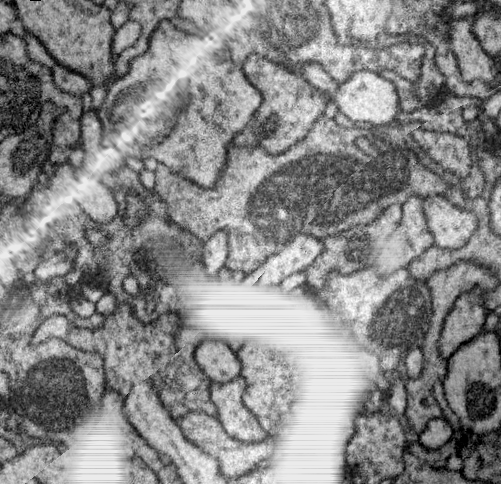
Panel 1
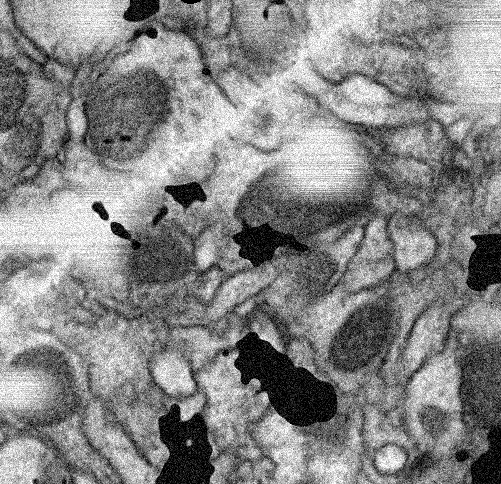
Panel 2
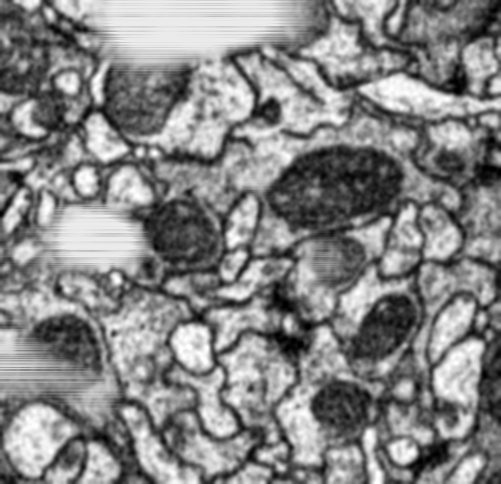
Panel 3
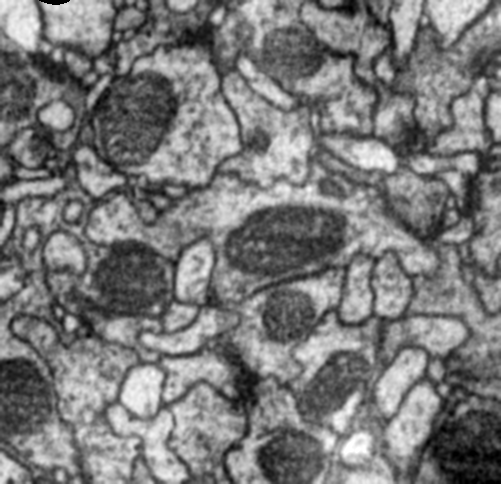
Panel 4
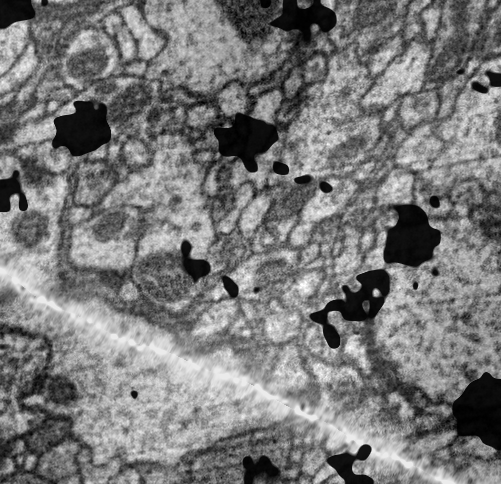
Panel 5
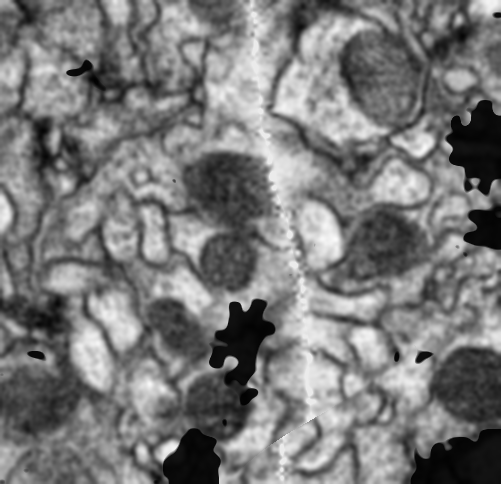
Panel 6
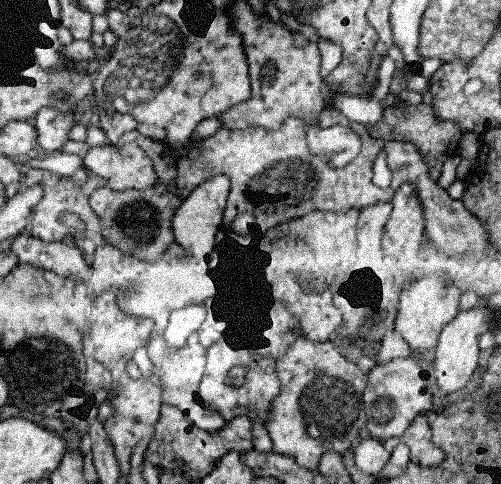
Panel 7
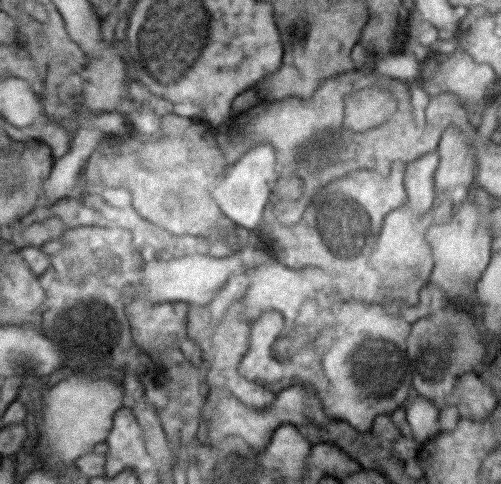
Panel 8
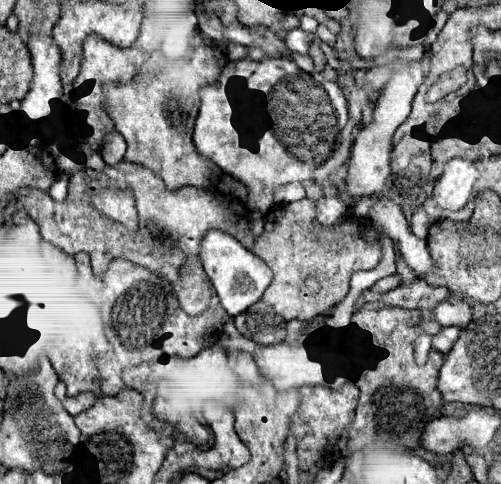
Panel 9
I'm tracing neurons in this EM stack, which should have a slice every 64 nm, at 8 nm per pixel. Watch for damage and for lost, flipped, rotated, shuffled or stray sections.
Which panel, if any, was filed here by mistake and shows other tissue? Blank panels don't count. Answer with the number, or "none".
5

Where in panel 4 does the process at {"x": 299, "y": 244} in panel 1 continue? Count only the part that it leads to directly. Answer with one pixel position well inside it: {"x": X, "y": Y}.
{"x": 212, "y": 323}

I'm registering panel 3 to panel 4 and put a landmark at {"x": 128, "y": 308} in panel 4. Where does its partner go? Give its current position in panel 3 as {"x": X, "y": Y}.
{"x": 177, "y": 259}

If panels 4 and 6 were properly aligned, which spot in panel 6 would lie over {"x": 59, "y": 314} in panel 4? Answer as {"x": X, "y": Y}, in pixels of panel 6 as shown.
{"x": 457, "y": 276}

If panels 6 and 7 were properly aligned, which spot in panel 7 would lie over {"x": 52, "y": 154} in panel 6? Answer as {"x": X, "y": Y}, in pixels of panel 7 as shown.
{"x": 470, "y": 157}

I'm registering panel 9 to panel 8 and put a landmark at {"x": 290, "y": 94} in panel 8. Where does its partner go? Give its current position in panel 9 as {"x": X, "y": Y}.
{"x": 188, "y": 182}

